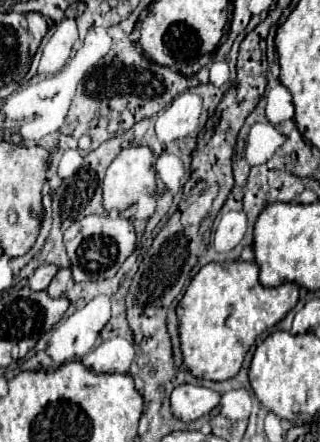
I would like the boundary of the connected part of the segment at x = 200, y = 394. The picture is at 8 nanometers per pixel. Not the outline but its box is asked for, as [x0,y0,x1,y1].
[171,384,221,422]

